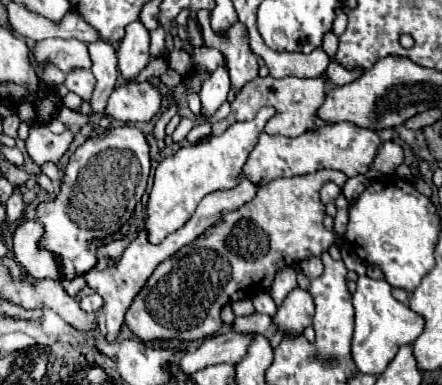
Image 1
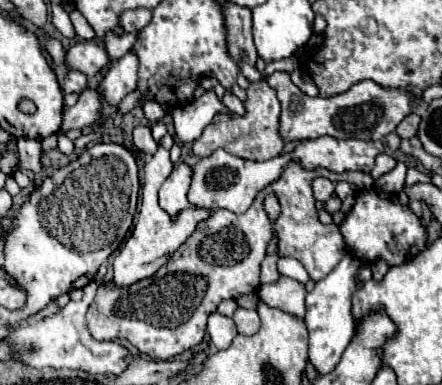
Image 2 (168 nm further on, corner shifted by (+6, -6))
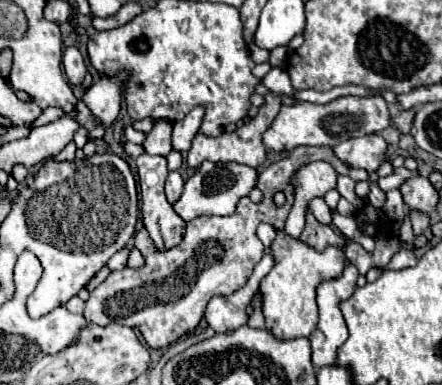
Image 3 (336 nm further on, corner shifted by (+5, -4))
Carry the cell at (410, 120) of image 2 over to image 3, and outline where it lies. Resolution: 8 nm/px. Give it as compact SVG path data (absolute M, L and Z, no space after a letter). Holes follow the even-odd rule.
M401 110L395 118L393 118L393 126L401 132L401 134L407 134L413 126L413 118L415 118L415 110Z

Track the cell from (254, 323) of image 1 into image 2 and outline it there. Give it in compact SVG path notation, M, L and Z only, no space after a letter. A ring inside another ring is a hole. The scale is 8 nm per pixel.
M212 312L208 316L208 334L212 338L212 344L218 348L218 350L224 350L230 346L230 342L234 340L236 336L236 324L232 318L228 316L222 316L218 312Z

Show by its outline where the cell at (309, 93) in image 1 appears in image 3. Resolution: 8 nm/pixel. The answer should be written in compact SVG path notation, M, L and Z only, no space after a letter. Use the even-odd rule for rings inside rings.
M267 92L265 94L265 102L263 106L259 108L259 114L249 122L249 124L243 124L241 128L237 128L235 132L223 132L221 136L205 136L205 134L197 134L193 138L193 144L191 144L191 150L187 154L187 164L191 168L197 168L203 160L213 160L213 162L239 162L239 164L247 164L247 166L263 166L265 160L267 160L267 146L263 144L263 134L265 130L269 128L269 124L275 120L277 112L281 108L281 96L275 94L275 92Z

